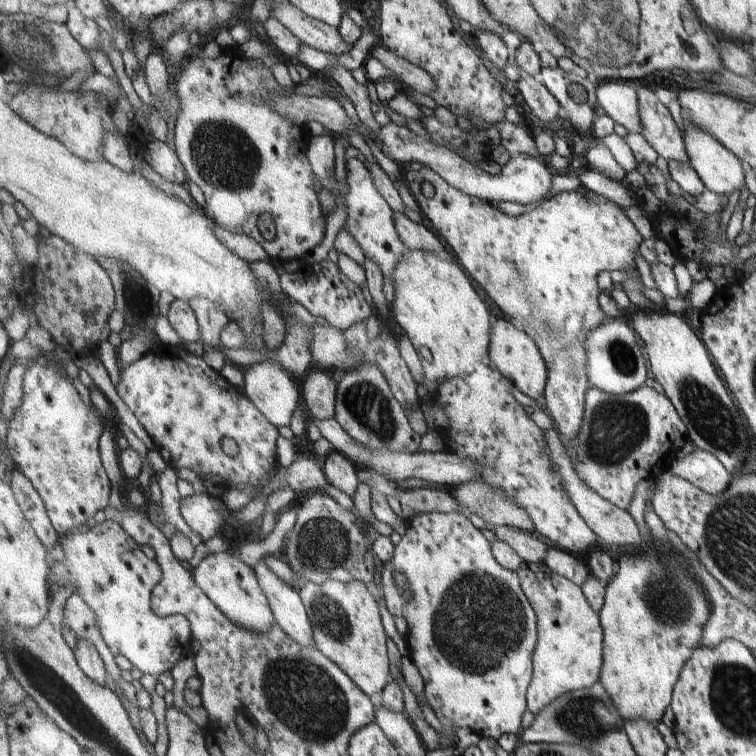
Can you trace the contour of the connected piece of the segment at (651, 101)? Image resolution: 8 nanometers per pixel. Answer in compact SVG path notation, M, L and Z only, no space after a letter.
M639 87L638 97L644 137L663 158L687 162L691 166L682 130L673 120L671 110L657 98L651 88Z

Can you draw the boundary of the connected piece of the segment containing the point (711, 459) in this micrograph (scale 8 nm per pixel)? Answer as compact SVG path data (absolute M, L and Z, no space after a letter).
M695 447L682 459L677 460L671 472L689 479L705 492L714 495L721 494L731 484L734 477L717 456L699 447Z

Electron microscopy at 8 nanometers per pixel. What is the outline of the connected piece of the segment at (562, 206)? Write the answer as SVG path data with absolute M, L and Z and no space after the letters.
M422 166L418 171L406 174L406 185L419 205L419 209L445 238L457 259L486 296L519 326L536 340L545 362L548 364L548 383L545 401L553 426L570 439L580 431L586 409L586 396L592 388L588 373L588 335L608 317L600 306L598 277L603 271L633 271L634 278L624 285L635 308L657 309L647 296L641 294L644 287L636 276L635 252L643 238L629 216L621 207L607 198L596 195L581 196L579 192L561 191L542 202L532 212L513 218L491 206L490 201L471 196L449 184L445 177L432 168Z

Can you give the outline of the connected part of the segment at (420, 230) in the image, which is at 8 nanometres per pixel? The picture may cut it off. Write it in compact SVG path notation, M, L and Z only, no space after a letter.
M394 211L393 217L400 238L404 241L407 248L413 250L427 249L439 254L446 252L443 249L441 240L429 228L425 228L423 223L417 223L415 220L411 220L409 216L397 211Z

